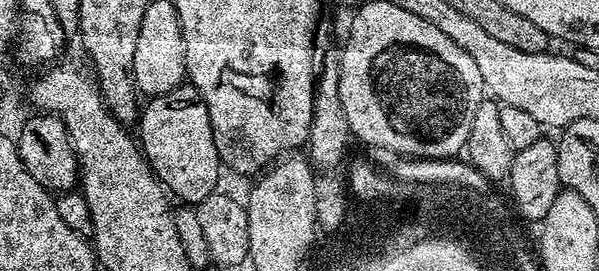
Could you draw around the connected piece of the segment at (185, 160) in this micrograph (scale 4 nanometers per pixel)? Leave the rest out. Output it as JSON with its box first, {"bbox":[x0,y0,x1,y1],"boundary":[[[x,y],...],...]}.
{"bbox":[137,83,221,207],"boundary":[[[184,83],[165,95],[150,98],[142,106],[138,129],[137,140],[143,155],[172,198],[180,197],[180,202],[198,207],[210,193],[216,192],[221,162],[217,143],[213,143],[209,111],[194,85]]]}

